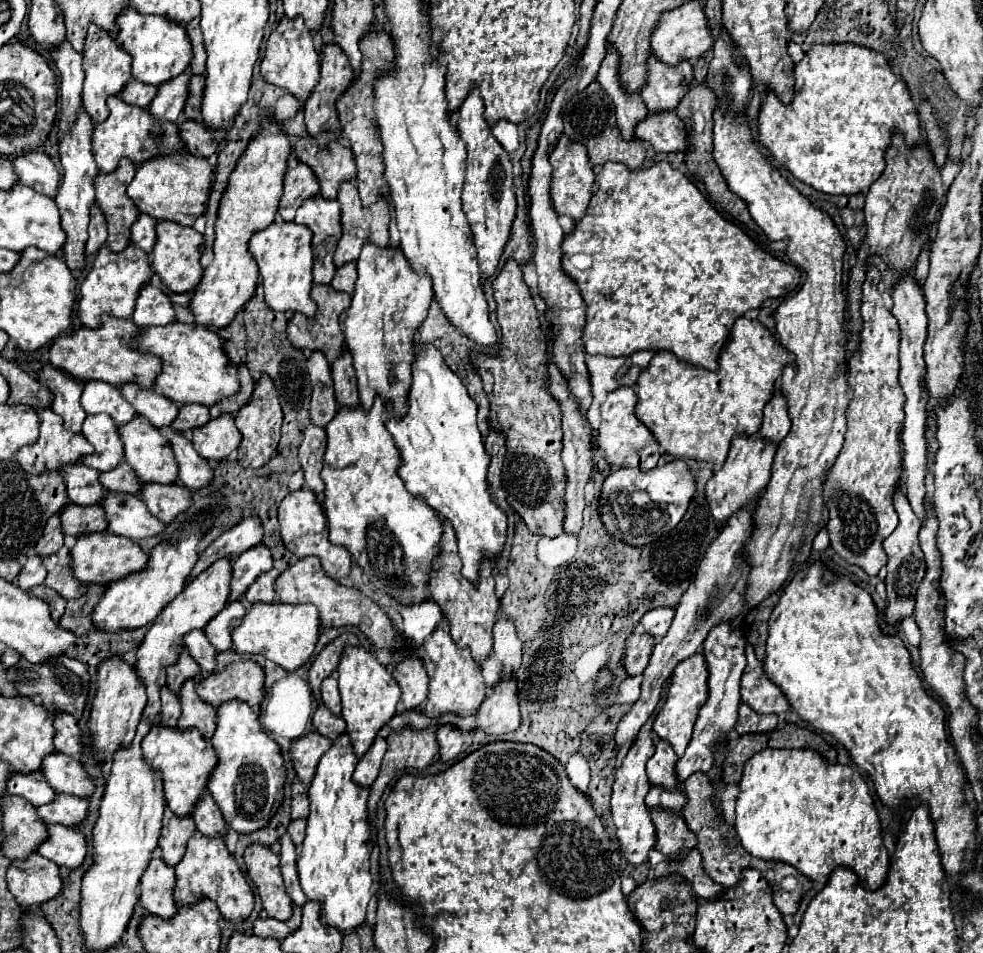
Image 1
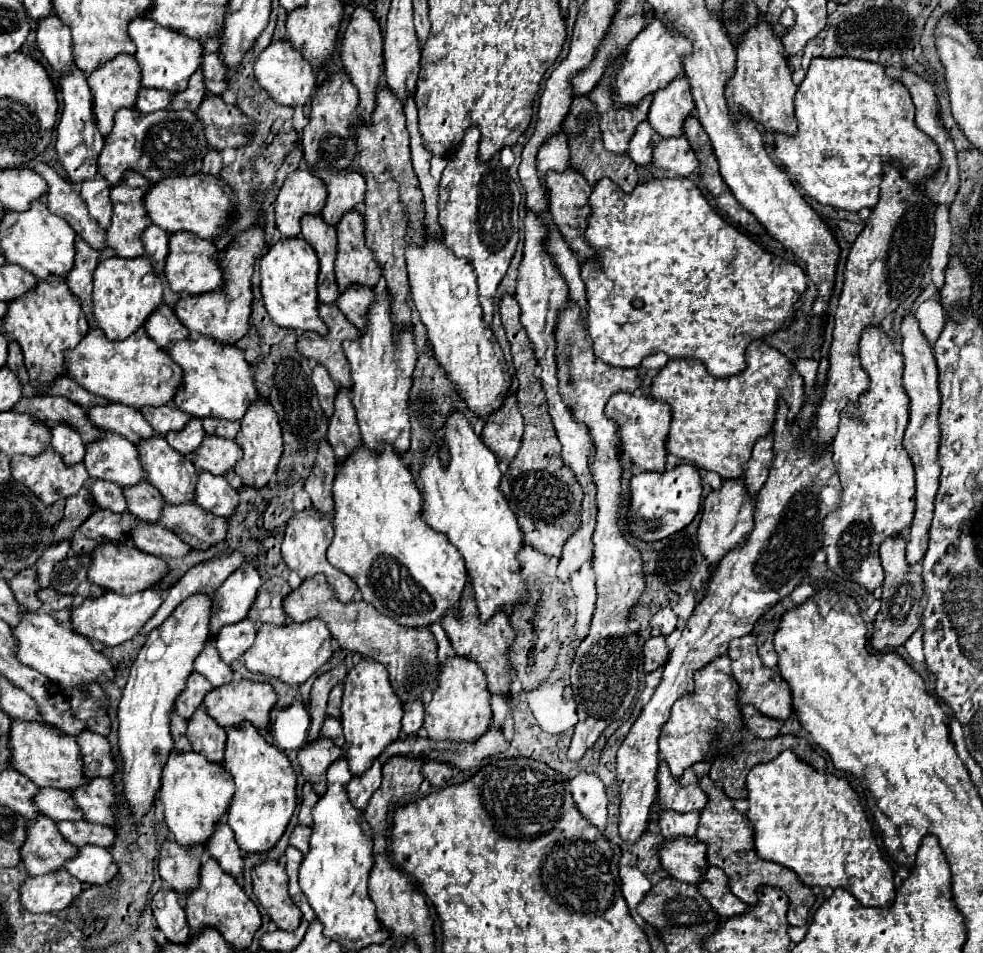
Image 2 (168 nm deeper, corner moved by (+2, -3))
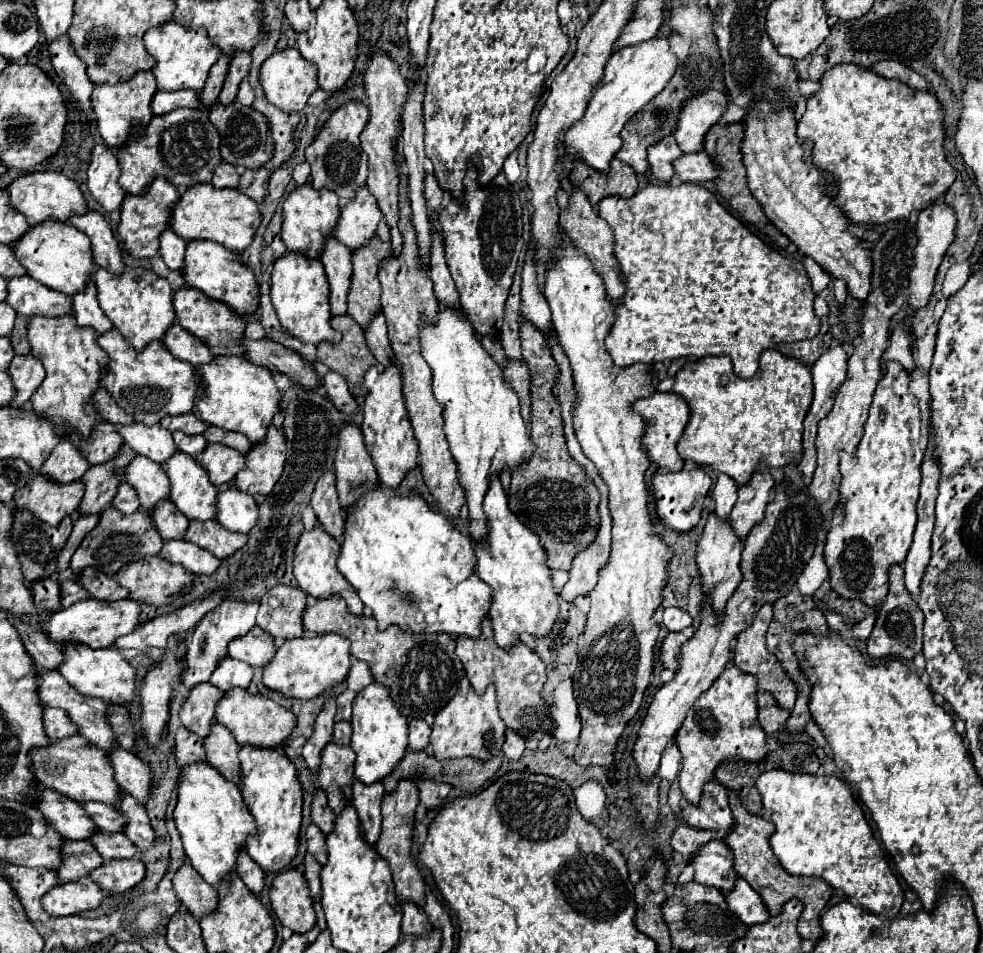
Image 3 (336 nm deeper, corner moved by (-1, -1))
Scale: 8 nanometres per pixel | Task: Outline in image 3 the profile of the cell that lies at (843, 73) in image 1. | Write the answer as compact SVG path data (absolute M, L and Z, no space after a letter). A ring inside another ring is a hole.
M839 65L839 69L833 69L831 73L827 73L827 77L823 77L821 83L821 91L815 93L809 101L807 101L807 111L803 113L799 127L797 127L797 137L799 141L807 141L811 139L815 143L813 147L813 163L821 169L825 169L827 173L833 175L835 187L837 187L837 199L835 203L839 207L845 209L845 213L849 215L849 219L853 219L855 223L871 223L871 225L885 225L891 221L907 221L911 217L913 211L923 211L929 205L933 205L941 195L947 193L949 185L955 181L957 173L955 169L949 165L949 161L945 159L943 153L943 139L945 139L945 109L941 105L941 101L927 89L911 89L907 85L903 85L901 81L887 81L883 77L879 77L873 71L867 69L855 69L855 65Z

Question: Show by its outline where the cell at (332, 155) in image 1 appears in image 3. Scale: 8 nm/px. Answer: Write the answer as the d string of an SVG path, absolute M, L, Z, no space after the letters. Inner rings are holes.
M363 187L361 193L357 193L355 201L349 201L343 207L339 229L335 229L335 239L351 251L357 251L377 235L379 221L381 213L375 205L375 197L371 197L369 189Z

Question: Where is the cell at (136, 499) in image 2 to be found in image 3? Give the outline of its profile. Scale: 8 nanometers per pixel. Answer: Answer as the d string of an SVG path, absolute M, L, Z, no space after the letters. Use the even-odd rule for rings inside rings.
M163 501L163 505L159 505L159 509L155 513L151 513L151 517L153 517L163 541L185 537L189 521L187 521L187 517L183 517L183 513L179 513L179 509L175 509L175 505L171 501Z

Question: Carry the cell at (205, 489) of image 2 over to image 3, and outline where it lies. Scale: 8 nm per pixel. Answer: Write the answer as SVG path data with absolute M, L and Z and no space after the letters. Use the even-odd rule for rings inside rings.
M237 489L219 491L217 509L219 509L217 521L229 531L249 533L259 519L255 497L247 493L239 493Z

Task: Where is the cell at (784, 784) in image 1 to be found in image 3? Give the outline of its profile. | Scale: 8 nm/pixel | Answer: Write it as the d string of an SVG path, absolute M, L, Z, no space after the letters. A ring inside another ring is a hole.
M773 769L763 773L755 783L767 817L775 823L777 833L771 837L771 849L779 857L781 865L791 875L809 875L809 877L823 877L829 885L835 889L841 889L847 897L853 897L859 901L863 909L867 909L873 915L883 915L887 919L895 919L901 911L901 905L905 901L903 889L889 869L889 861L885 857L885 851L881 849L879 841L875 839L863 809L853 799L851 789L847 783L843 783L837 777L815 777L807 773L787 773L781 769Z

